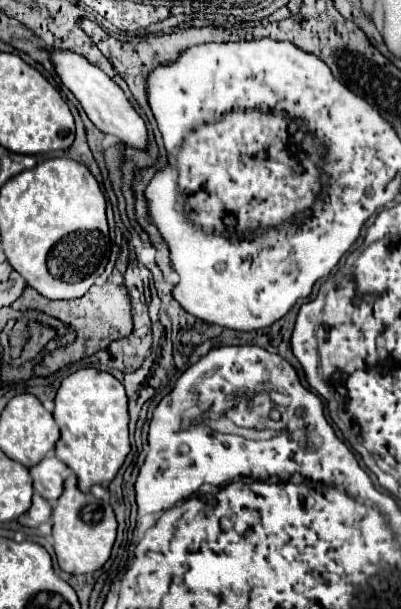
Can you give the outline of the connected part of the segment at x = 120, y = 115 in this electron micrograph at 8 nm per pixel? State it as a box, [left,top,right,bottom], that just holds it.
[53,49,147,149]

